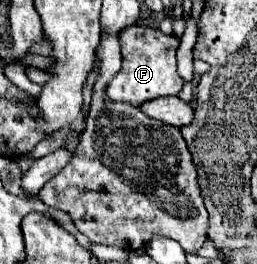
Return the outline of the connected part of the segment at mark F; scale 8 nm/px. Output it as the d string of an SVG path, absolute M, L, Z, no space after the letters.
M128 26L120 30L120 46L122 46L122 68L120 72L108 82L106 98L112 102L126 102L132 106L142 106L148 100L158 96L178 94L182 88L182 78L176 72L176 50L178 40L168 36L152 26Z

